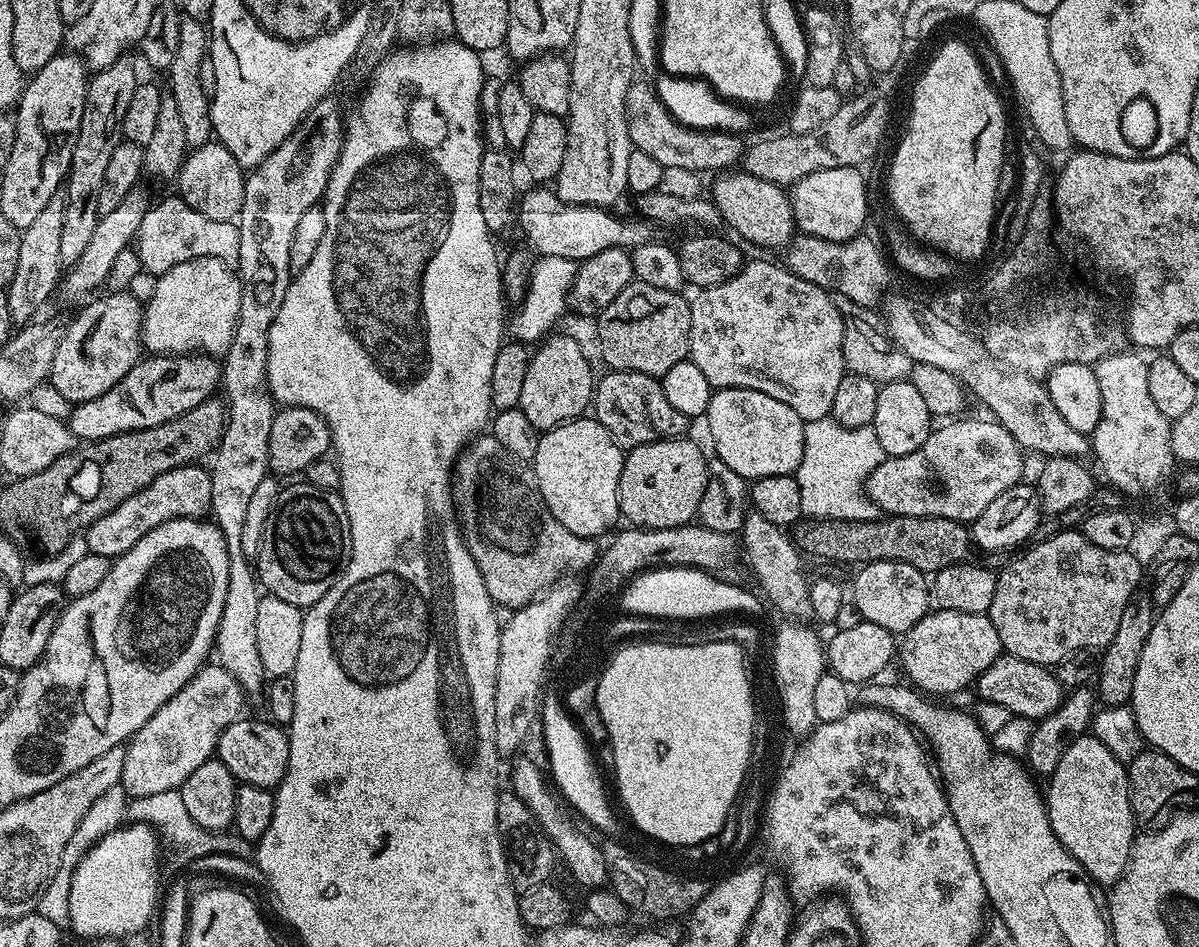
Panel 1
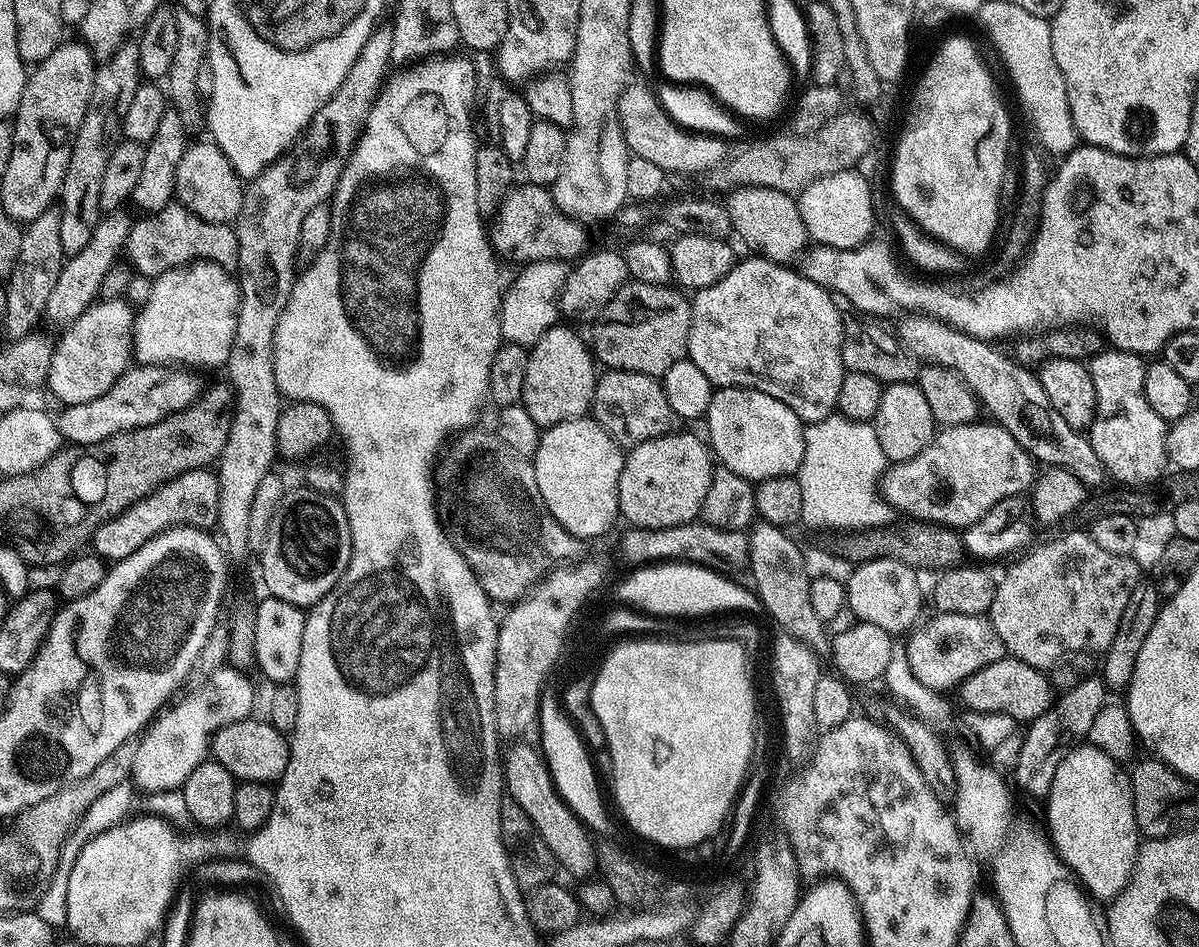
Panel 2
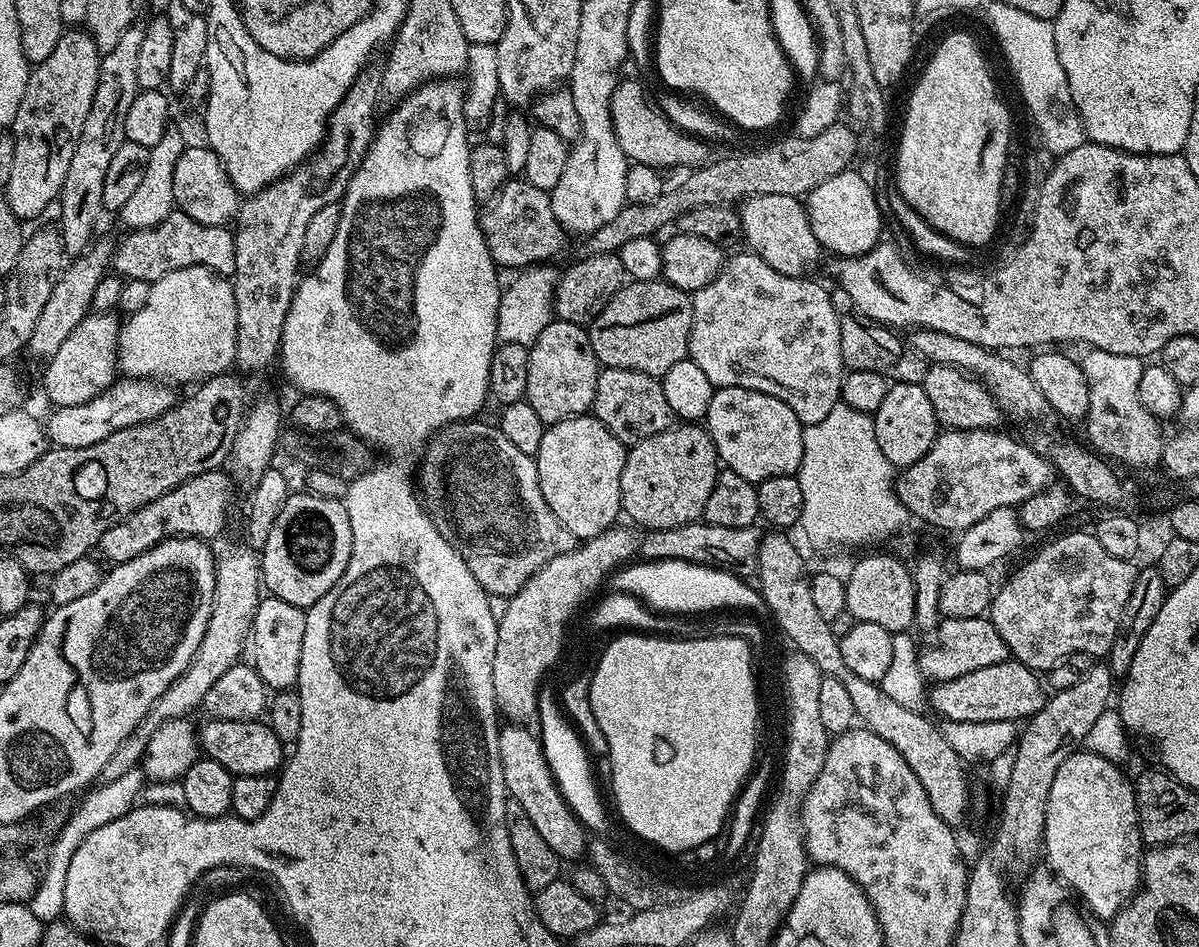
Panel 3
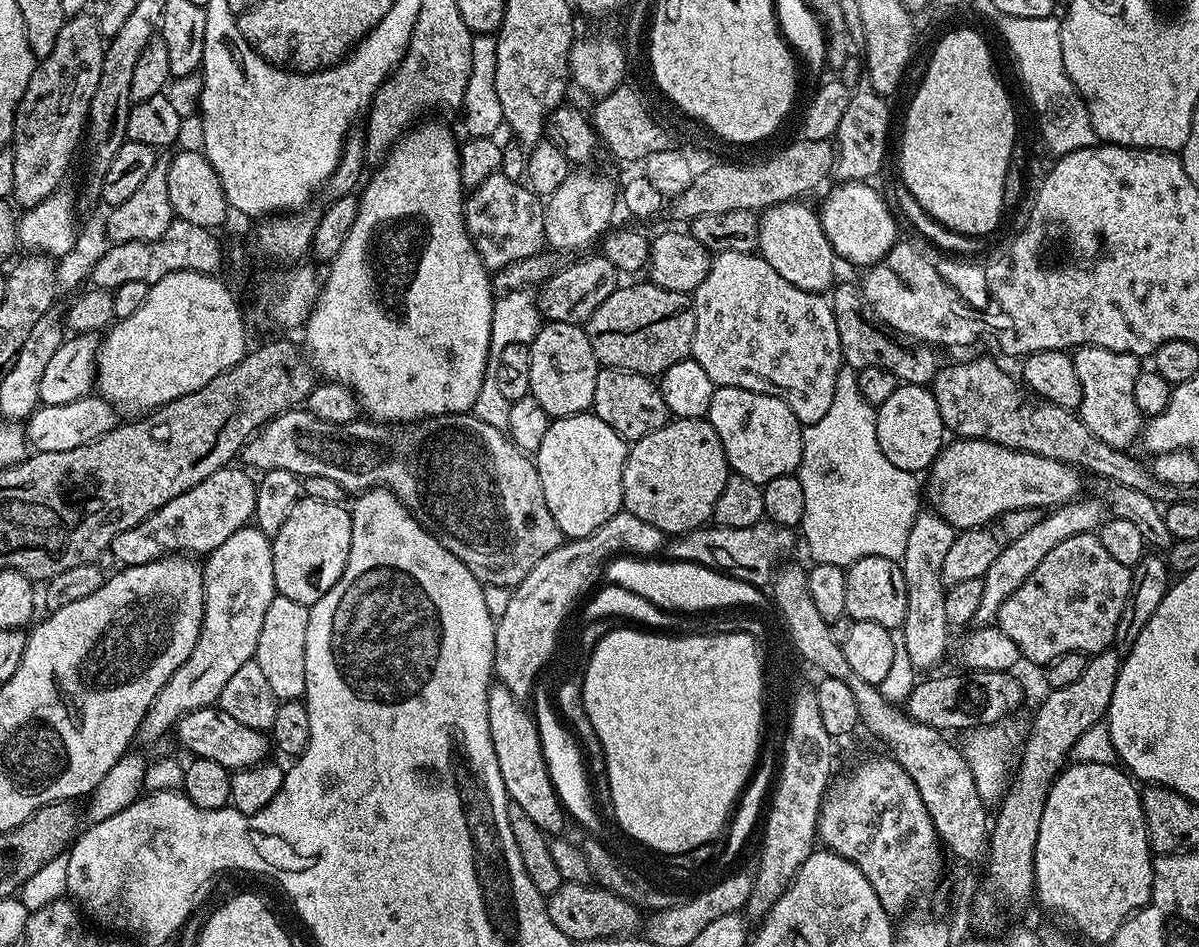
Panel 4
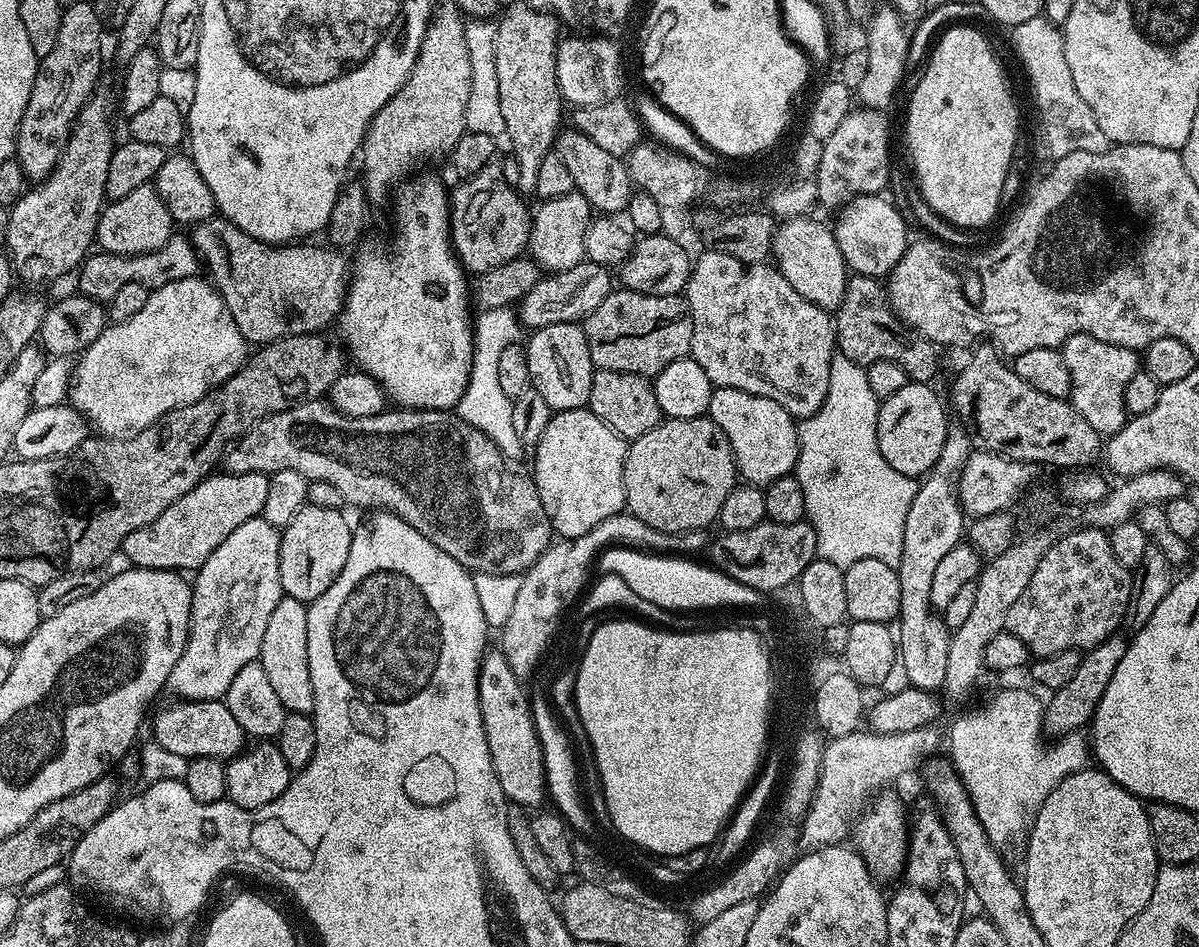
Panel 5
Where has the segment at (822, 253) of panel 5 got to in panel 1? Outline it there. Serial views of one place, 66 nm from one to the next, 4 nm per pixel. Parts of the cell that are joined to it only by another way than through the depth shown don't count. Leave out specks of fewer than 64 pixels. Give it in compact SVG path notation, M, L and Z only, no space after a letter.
M720 174L715 177L712 184L710 198L718 206L720 219L725 225L729 224L738 235L744 240L749 240L752 244L757 244L760 248L780 248L793 239L797 231L796 219L792 216L792 201L789 193L779 184L771 184L762 178L754 178L747 174L740 176L728 176L732 174Z

